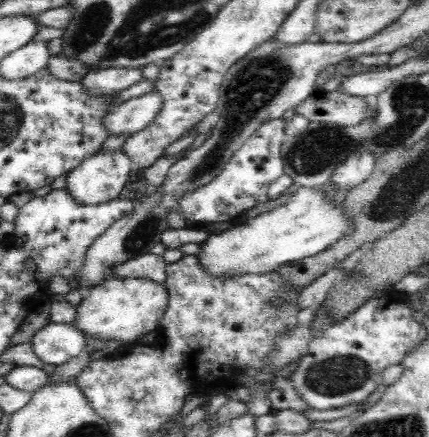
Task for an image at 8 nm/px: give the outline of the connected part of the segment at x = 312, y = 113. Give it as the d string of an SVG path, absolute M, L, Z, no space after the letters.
M315 91L310 94L302 103L294 106L296 113L305 117L309 123L312 122L324 122L327 124L333 124L334 126L349 126L352 127L363 120L366 117L366 109L370 109L368 102L362 97L346 95L342 92L320 92Z

